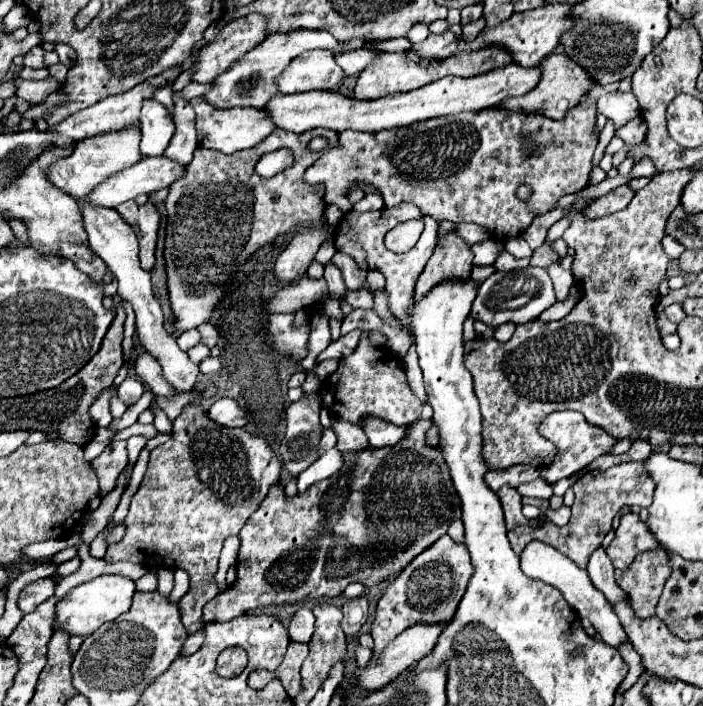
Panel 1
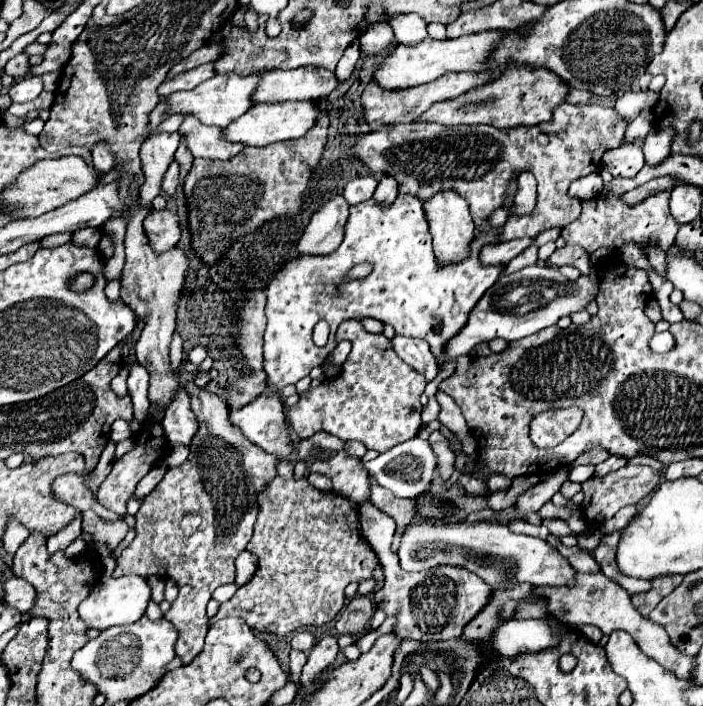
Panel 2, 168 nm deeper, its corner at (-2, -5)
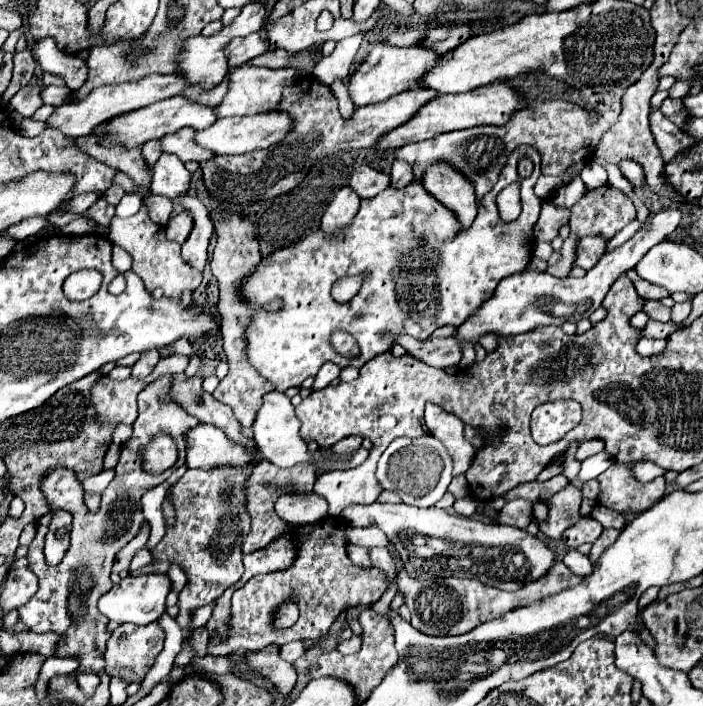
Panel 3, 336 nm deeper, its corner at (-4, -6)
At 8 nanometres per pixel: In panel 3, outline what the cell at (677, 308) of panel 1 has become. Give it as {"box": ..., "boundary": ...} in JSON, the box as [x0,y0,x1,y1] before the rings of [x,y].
{"box":[644,300,672,322],"boundary":[[[646,300],[646,302],[644,302],[644,312],[646,312],[652,320],[660,320],[660,322],[668,322],[668,320],[670,320],[670,314],[672,314],[670,308],[662,306],[662,304],[656,302],[656,300]]]}

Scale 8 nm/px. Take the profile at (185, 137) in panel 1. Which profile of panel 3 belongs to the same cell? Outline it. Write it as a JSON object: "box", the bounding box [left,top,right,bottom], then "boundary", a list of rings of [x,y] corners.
{"box":[176,194,212,270],"boundary":[[[180,194],[180,198],[176,198],[176,202],[188,210],[194,218],[194,228],[188,236],[188,240],[182,244],[182,258],[186,262],[190,262],[194,268],[198,270],[204,270],[204,264],[206,264],[206,250],[208,250],[208,240],[212,236],[212,222],[210,222],[210,216],[208,216],[208,210],[202,206],[200,200],[192,198],[190,194]]]}

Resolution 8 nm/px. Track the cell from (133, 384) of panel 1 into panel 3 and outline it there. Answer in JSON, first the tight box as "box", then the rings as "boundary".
{"box":[132,350,160,378],"boundary":[[[148,350],[140,356],[140,360],[132,366],[132,378],[146,378],[148,374],[152,374],[154,366],[160,360],[160,352],[158,350]]]}

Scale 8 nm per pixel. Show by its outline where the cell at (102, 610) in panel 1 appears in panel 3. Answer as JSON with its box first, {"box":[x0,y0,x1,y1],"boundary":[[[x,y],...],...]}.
{"box":[98,574,170,624],"boundary":[[[142,574],[142,576],[126,576],[118,584],[108,590],[108,594],[102,594],[98,600],[98,610],[118,624],[132,622],[132,624],[150,624],[160,618],[160,614],[166,610],[166,594],[170,592],[170,580],[164,574]]]}

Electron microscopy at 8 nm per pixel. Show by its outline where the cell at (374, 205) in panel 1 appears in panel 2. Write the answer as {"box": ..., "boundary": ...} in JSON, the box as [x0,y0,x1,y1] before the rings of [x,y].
{"box":[374,175,398,207],"boundary":[[[384,175],[376,187],[376,193],[374,193],[374,199],[382,205],[382,207],[388,207],[394,203],[398,195],[398,181],[390,175]]]}

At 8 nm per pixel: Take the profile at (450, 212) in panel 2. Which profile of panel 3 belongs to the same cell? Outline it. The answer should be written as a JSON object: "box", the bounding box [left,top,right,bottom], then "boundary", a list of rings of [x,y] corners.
{"box":[422,162,478,228],"boundary":[[[440,162],[426,168],[422,186],[424,190],[428,190],[428,194],[432,194],[432,198],[436,198],[442,206],[448,206],[448,210],[456,214],[462,228],[468,228],[474,222],[478,214],[474,186],[452,166]]]}

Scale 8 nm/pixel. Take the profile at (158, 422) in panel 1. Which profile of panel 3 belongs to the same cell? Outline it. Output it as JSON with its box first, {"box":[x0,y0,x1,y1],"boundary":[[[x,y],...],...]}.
{"box":[140,464,186,550],"boundary":[[[186,464],[184,466],[180,466],[180,468],[174,468],[172,470],[172,476],[166,480],[166,482],[162,482],[162,484],[158,484],[158,486],[154,486],[152,490],[148,490],[142,498],[140,498],[140,504],[142,504],[142,512],[144,512],[144,518],[150,522],[150,526],[152,526],[152,534],[150,534],[150,540],[146,542],[146,548],[150,550],[152,546],[156,546],[158,542],[160,542],[160,536],[164,536],[164,528],[160,528],[160,524],[164,524],[164,516],[162,516],[162,502],[164,502],[164,498],[166,498],[166,492],[168,492],[168,488],[186,472]]]}

